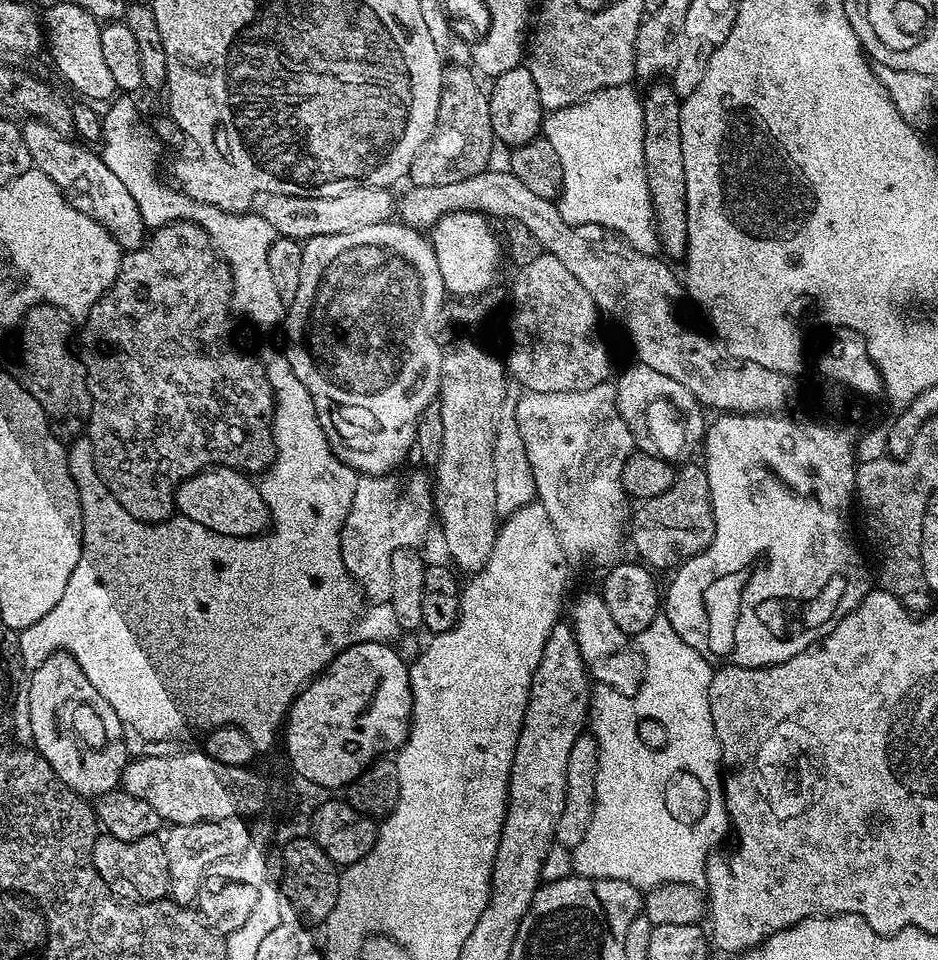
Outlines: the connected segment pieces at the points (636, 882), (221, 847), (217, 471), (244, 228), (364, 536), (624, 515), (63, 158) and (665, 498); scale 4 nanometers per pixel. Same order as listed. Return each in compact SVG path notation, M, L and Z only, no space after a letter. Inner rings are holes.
M658 614L646 630L642 630L638 637L640 656L644 660L644 681L642 686L632 696L623 696L613 688L603 686L593 687L592 702L588 705L588 723L590 735L596 740L598 750L598 774L596 775L596 805L590 818L590 826L586 826L586 835L576 848L571 849L572 872L577 876L586 878L606 878L607 880L621 880L630 882L638 889L647 890L657 884L669 880L670 882L686 882L697 886L704 884L704 866L708 863L709 856L723 842L724 836L720 828L727 829L730 821L728 811L724 805L724 789L722 787L722 757L720 743L714 730L714 722L710 718L710 702L708 701L708 687L712 681L714 671L709 657L703 656L694 646L686 646L682 638L670 626L670 622L663 614ZM640 724L648 724L648 740L640 729Z
M239 816L210 820L198 824L173 825L164 838L164 849L166 850L169 897L176 903L185 906L191 905L197 897L200 879L210 865L218 861L234 858L239 855L250 836L249 823Z
M213 466L204 468L198 474L186 478L176 487L175 511L183 519L198 522L218 534L226 534L227 536L259 536L269 531L270 528L268 507L262 498L257 481L251 475L239 472L236 468Z
M218 206L209 208L188 208L192 216L196 216L193 224L202 226L206 234L212 239L221 258L232 271L232 302L237 313L249 316L260 328L272 328L281 323L286 316L286 305L279 296L277 286L274 286L273 274L267 255L270 246L277 238L274 226L266 222L259 214L245 214L242 212L227 212L218 210Z
M393 470L382 476L357 475L354 502L340 531L342 562L360 585L370 604L386 603L391 598L393 579L390 560L398 546L416 544L434 524L434 484L424 472Z
M615 383L568 393L525 391L516 401L516 421L518 434L522 434L522 446L526 446L526 458L530 458L538 502L546 514L550 514L565 557L573 565L586 559L597 560L603 566L617 563L621 559L620 547L626 544L626 521L630 516L630 496L624 490L624 467L634 451L634 441L616 405Z
M25 119L22 124L22 139L30 150L32 168L46 174L68 200L74 210L92 216L120 245L121 249L139 248L146 239L146 225L139 212L138 203L122 186L117 175L103 162L100 154L91 147L72 138L58 135L46 122Z
M684 466L677 471L676 480L667 488L662 494L658 494L654 498L643 501L639 506L640 509L633 511L630 516L630 542L636 546L637 552L640 554L639 559L643 561L649 569L657 570L656 568L668 568L667 570L675 569L677 566L684 563L685 560L689 560L692 556L697 556L702 549L712 541L712 535L714 534L714 514L712 513L712 503L710 502L710 486L706 482L706 474L703 467L696 466L696 468L688 468L692 466Z

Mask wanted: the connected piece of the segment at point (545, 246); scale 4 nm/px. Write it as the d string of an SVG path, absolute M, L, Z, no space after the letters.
M489 170L466 182L453 182L450 186L412 186L409 192L399 197L398 216L408 227L417 230L431 230L435 224L451 212L471 211L483 213L488 218L501 216L501 221L517 220L530 229L530 234L538 238L541 249L554 255L558 261L572 268L572 232L570 224L565 222L559 207L553 201L535 195L525 187L521 179L509 170L495 172Z

